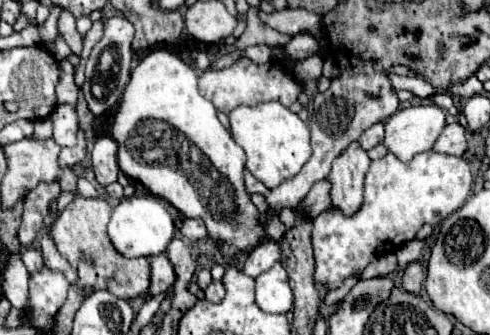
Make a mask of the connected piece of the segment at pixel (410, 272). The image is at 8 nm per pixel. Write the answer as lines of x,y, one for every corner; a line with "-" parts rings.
411,262
403,272
403,288
411,294
419,294
423,282
423,268
419,262

